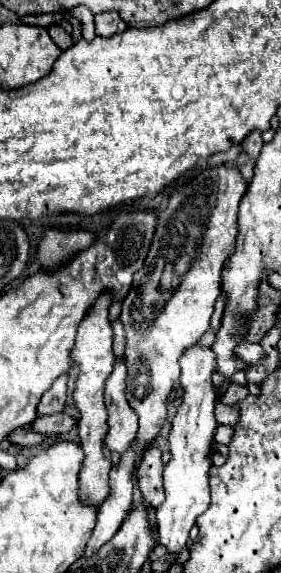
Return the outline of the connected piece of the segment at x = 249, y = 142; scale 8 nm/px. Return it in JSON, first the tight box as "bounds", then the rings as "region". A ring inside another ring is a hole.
{"bounds":[242,130,262,158],"region":[[[256,130],[256,132],[252,132],[244,142],[242,142],[242,146],[244,146],[244,156],[248,156],[248,158],[258,158],[258,154],[260,154],[260,150],[262,150],[262,136],[260,136],[260,132]]]}

